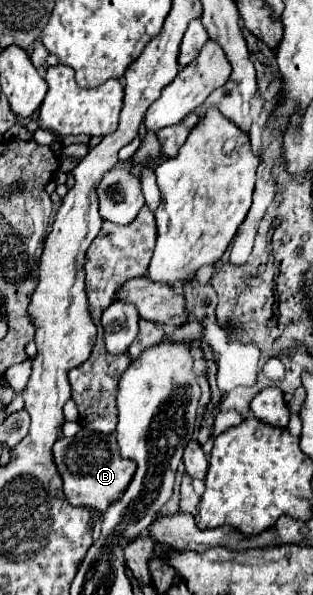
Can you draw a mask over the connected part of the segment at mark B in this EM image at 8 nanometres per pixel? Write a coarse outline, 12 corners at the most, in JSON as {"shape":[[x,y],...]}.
{"shape":[[85,427],[53,455],[73,507],[103,513],[135,463],[109,435]]}

